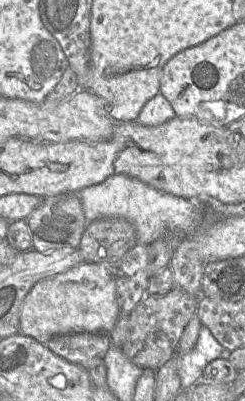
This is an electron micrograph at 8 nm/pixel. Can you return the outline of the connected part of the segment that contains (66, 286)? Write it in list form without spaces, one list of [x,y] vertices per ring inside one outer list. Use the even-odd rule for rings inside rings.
[[[82,262],[32,287],[22,305],[19,334],[32,337],[45,345],[58,335],[109,335],[120,316],[114,271],[103,264]]]

